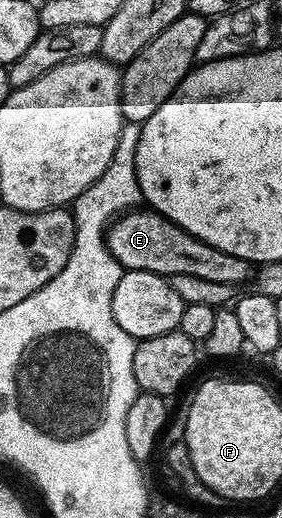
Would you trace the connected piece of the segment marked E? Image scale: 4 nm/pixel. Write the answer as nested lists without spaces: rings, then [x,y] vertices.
[[[137,207],[121,213],[108,226],[106,236],[110,251],[124,271],[150,271],[169,279],[174,275],[198,275],[198,279],[211,279],[214,283],[226,283],[233,287],[239,287],[254,273],[253,262],[238,259],[238,255],[226,255],[226,251],[218,251],[218,247],[202,243],[202,239],[190,235],[151,207]]]

